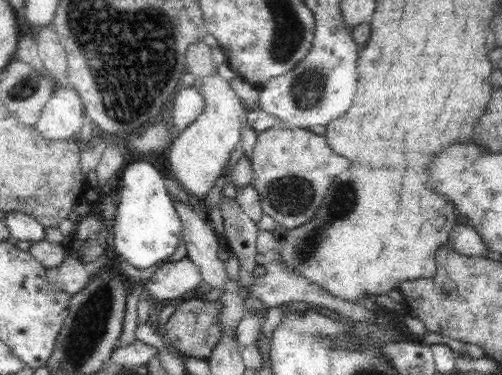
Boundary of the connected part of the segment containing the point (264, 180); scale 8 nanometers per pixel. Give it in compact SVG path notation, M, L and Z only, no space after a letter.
M269 128L259 132L250 162L253 169L251 184L260 194L262 211L274 218L276 224L280 224L289 230L300 227L316 213L318 205L322 203L326 189L330 189L332 181L350 167L350 161L346 157L336 155L328 146L324 136L300 128L279 130Z

